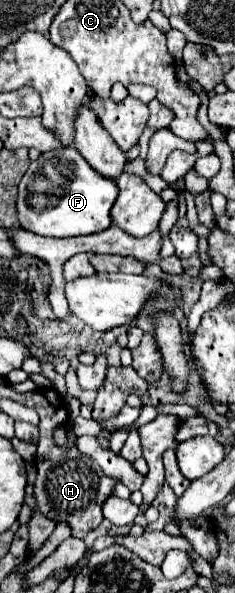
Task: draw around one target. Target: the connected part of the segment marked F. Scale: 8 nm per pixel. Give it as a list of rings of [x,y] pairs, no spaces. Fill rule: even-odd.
[[[75,148],[51,150],[41,154],[39,160],[31,162],[29,170],[25,172],[19,184],[17,218],[23,230],[39,236],[69,238],[95,234],[109,228],[109,210],[115,198],[117,184],[103,180],[103,176],[97,176],[97,172],[93,172],[93,168],[85,164],[85,158]],[[31,176],[45,176],[41,178],[41,192],[31,192]]]

